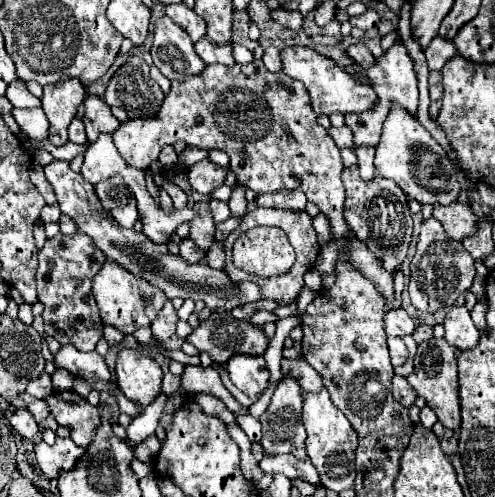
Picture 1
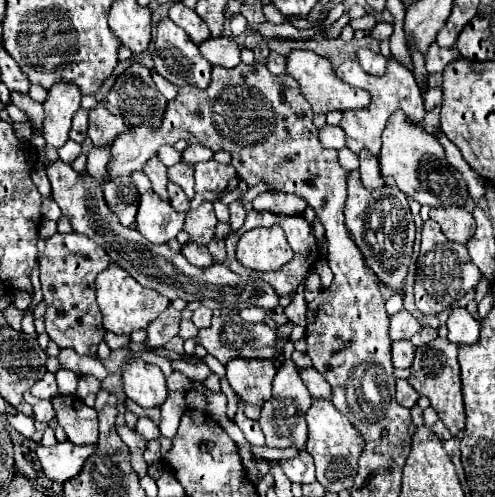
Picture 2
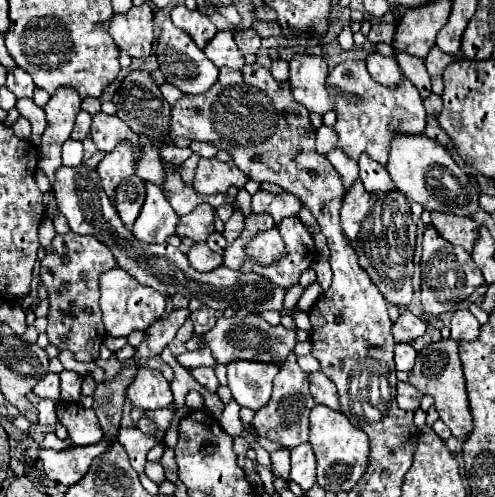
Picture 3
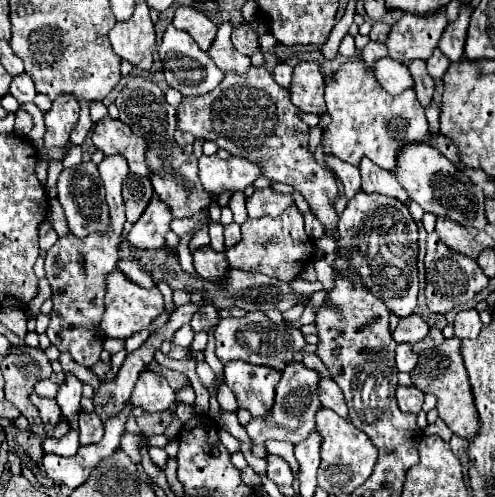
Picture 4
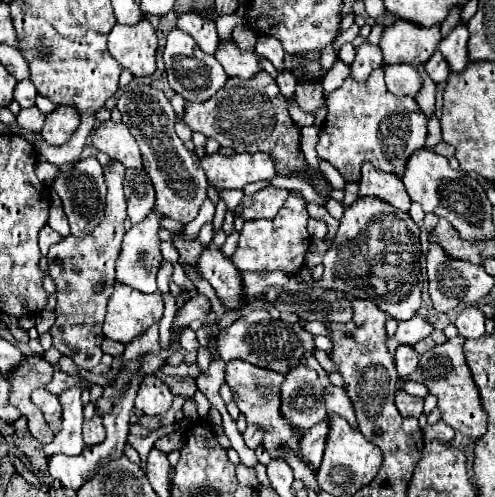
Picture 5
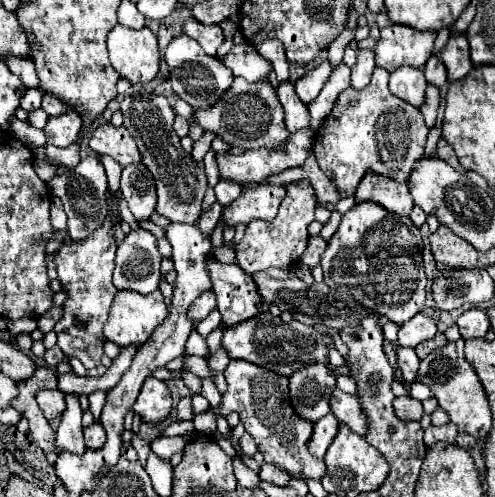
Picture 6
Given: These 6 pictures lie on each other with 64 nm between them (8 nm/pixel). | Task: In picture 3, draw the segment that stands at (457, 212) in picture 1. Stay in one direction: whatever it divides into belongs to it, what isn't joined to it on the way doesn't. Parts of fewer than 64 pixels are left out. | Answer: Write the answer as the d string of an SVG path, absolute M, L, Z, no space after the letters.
M430 212L430 214L432 214L432 224L440 232L440 236L444 236L450 244L462 246L466 252L472 250L478 230L478 224L474 220L450 212Z

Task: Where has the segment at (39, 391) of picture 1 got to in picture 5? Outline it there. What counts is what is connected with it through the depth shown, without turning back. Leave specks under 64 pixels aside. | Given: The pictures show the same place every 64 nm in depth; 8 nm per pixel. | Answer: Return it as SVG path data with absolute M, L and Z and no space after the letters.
M54 372L54 378L52 378L52 382L50 382L48 386L44 386L44 390L52 392L52 394L60 394L62 390L66 390L66 388L70 388L70 386L80 386L80 388L90 388L90 384L88 384L88 382L80 384L78 380L72 380L72 378L70 378L68 374L64 374L64 372Z

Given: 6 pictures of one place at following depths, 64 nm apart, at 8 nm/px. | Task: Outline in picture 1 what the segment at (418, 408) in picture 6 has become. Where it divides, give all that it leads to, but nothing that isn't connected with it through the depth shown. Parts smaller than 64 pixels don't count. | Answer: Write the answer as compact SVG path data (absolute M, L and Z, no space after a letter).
M392 376L392 396L396 402L400 402L402 406L412 406L414 404L414 398L416 398L416 392L410 388L410 384L406 382L404 376Z

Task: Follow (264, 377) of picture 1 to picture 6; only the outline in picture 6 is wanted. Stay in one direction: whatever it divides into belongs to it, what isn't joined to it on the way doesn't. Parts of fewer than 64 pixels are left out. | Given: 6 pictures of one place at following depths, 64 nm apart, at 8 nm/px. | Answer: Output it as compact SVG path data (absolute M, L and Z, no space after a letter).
M232 360L224 370L224 378L228 382L228 392L222 396L220 408L198 414L194 418L194 428L202 434L210 434L210 416L216 418L216 414L228 416L230 412L238 412L246 426L246 432L252 434L266 462L288 470L294 478L320 480L320 476L324 474L324 460L314 458L306 450L308 436L312 434L312 424L300 420L292 412L288 404L288 378L256 364L248 364L248 360Z

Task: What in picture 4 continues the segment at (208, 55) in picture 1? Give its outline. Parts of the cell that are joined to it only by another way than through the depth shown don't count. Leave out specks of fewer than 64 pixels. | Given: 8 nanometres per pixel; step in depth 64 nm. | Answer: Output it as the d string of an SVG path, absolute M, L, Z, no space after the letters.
M222 22L218 26L218 34L216 40L212 42L212 48L208 50L208 56L214 60L214 64L222 70L222 72L236 72L236 74L244 74L250 66L250 58L240 54L232 40L230 40L230 32L232 32L232 24L230 22Z

